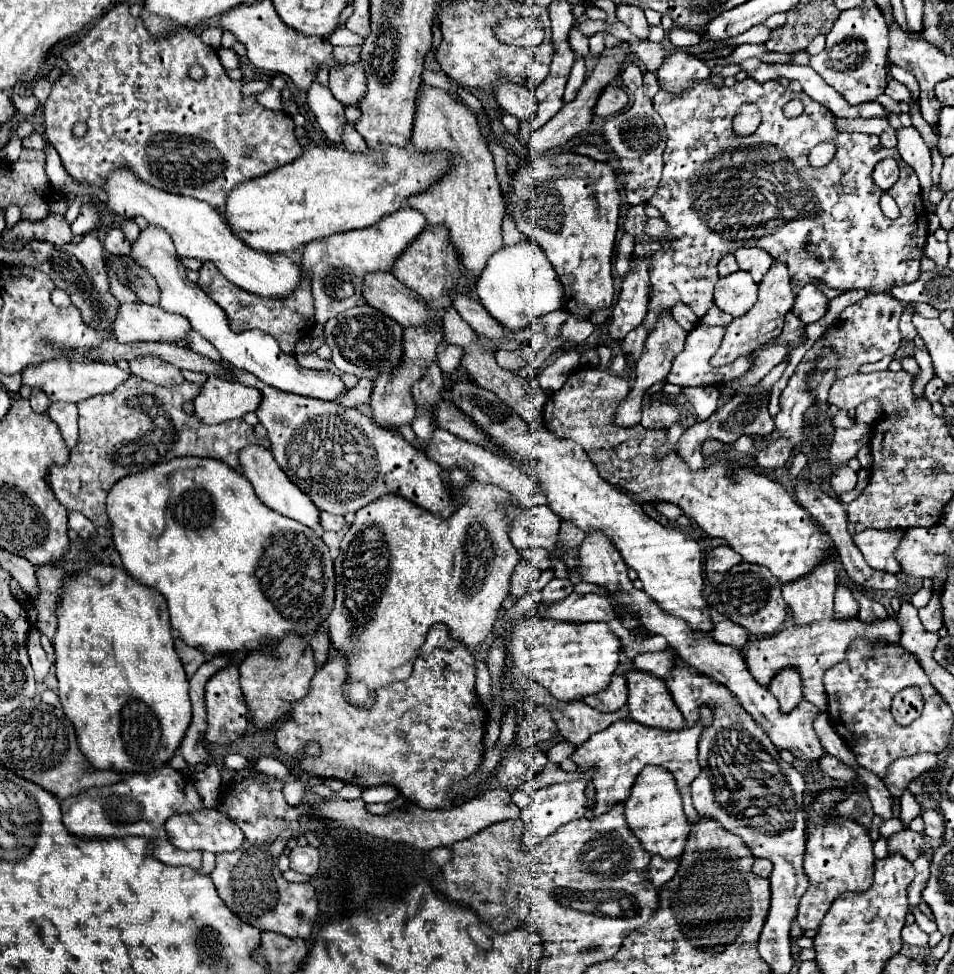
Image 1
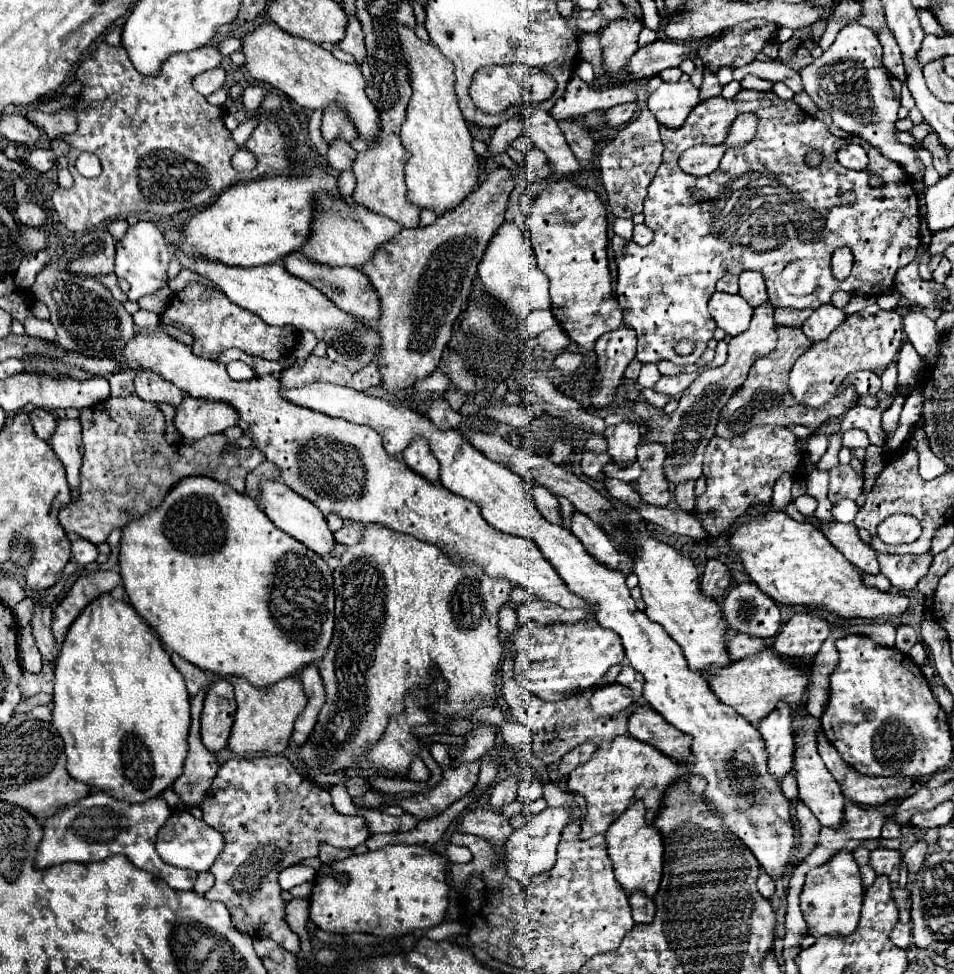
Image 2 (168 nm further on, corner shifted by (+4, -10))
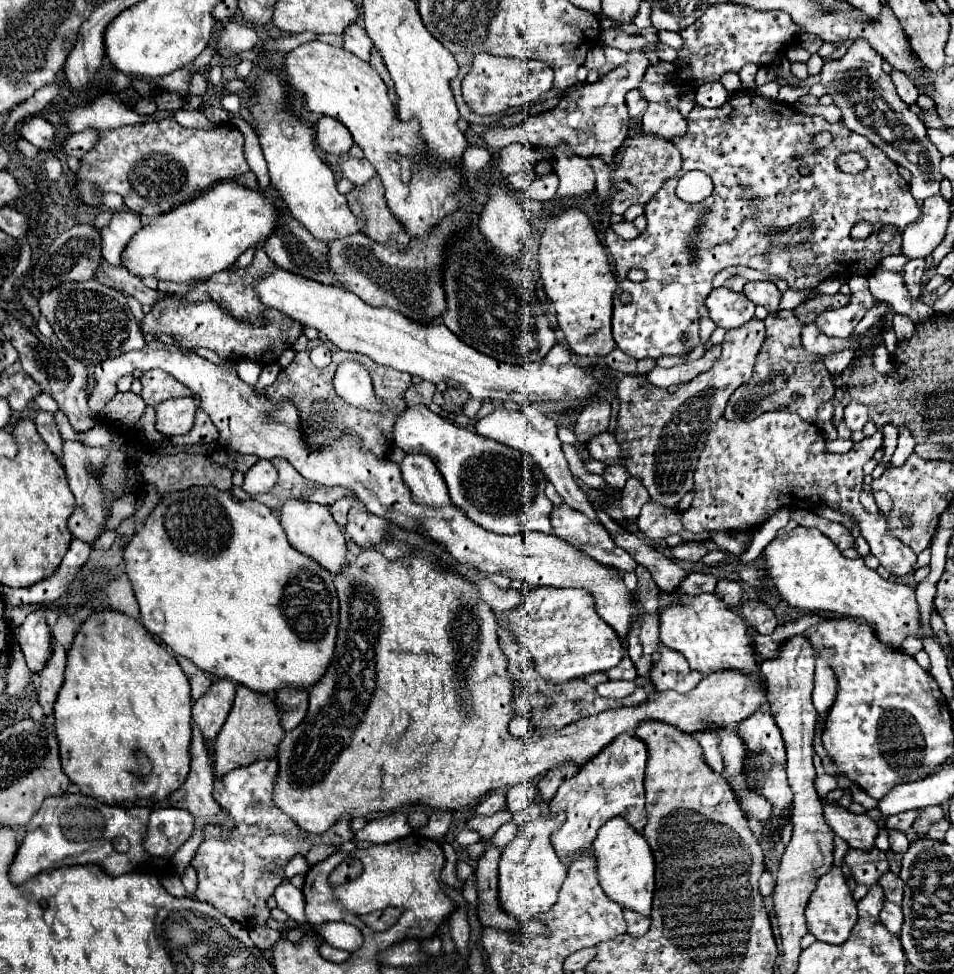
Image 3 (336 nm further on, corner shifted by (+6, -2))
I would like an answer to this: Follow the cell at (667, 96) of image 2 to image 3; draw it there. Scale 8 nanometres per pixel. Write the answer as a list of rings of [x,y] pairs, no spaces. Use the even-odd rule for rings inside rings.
[[[649,103],[641,121],[641,129],[645,133],[653,133],[671,141],[677,135],[685,135],[687,121],[677,107],[667,107],[663,103]]]

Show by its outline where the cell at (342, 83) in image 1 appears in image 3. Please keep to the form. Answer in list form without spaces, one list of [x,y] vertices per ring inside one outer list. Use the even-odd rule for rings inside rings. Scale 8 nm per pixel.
[[[321,117],[315,125],[315,131],[317,131],[317,145],[325,151],[325,153],[345,153],[351,149],[353,145],[353,137],[351,133],[347,131],[347,127],[333,119],[333,117]]]

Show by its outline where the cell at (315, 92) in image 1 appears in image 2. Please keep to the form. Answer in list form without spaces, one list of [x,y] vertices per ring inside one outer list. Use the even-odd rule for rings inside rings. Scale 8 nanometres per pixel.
[[[331,143],[329,153],[327,153],[327,161],[337,173],[351,169],[355,163],[355,157],[357,157],[357,153],[353,151],[353,147],[349,143]]]

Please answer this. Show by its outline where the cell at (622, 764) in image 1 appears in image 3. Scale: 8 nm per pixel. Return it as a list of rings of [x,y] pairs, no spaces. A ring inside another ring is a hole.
[[[629,733],[619,735],[609,743],[599,755],[589,759],[581,771],[561,783],[555,797],[551,799],[551,811],[565,811],[567,819],[565,823],[551,835],[553,847],[559,851],[561,857],[575,857],[579,851],[587,849],[597,829],[611,817],[625,817],[629,825],[635,831],[643,831],[647,823],[647,811],[645,811],[645,791],[643,791],[643,775],[647,765],[649,751],[645,743]]]

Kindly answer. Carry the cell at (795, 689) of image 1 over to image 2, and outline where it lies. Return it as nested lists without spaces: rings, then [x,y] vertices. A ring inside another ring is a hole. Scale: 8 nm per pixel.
[[[781,703],[771,715],[763,717],[757,725],[761,739],[765,741],[769,773],[777,783],[781,783],[793,767],[795,741],[791,733],[791,711],[793,709],[787,703]]]

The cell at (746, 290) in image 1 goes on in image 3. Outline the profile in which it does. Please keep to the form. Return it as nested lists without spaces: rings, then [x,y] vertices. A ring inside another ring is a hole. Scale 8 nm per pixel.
[[[725,287],[713,289],[705,301],[711,319],[723,329],[735,329],[747,323],[755,313],[755,303],[743,293],[733,293]]]

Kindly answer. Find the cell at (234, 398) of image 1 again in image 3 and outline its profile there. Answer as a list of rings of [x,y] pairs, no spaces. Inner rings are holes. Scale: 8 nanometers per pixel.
[[[193,397],[183,399],[169,399],[155,407],[157,411],[157,431],[167,437],[185,435],[193,429],[197,403]]]

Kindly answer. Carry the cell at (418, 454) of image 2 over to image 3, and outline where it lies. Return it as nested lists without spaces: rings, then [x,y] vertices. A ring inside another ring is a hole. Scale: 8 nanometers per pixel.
[[[405,455],[399,467],[417,503],[431,507],[451,503],[445,487],[445,479],[441,479],[437,465],[427,455]]]

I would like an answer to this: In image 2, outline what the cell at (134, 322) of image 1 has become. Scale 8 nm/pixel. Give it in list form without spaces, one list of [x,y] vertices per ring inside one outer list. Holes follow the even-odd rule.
[[[157,331],[153,335],[137,333],[131,339],[131,343],[127,343],[127,347],[123,349],[123,359],[125,361],[119,363],[121,369],[129,367],[129,369],[137,369],[137,371],[153,371],[153,373],[161,375],[163,379],[175,383],[189,397],[229,403],[239,415],[237,427],[241,427],[245,437],[249,437],[253,441],[253,447],[257,447],[259,451],[265,453],[267,461],[275,463],[281,469],[281,481],[285,485],[289,485],[293,491],[297,491],[301,497],[305,497],[313,505],[317,505],[323,515],[337,513],[343,519],[355,519],[359,523],[379,523],[391,531],[407,533],[421,541],[441,547],[453,563],[479,565],[479,567],[483,567],[483,571],[489,577],[507,579],[512,586],[522,587],[533,598],[557,603],[565,609],[585,609],[585,611],[593,609],[587,599],[583,599],[567,589],[567,585],[557,575],[553,565],[543,557],[543,553],[539,551],[535,541],[523,539],[517,535],[513,537],[513,535],[491,529],[491,525],[487,525],[487,521],[479,515],[479,507],[475,507],[475,503],[471,503],[469,499],[463,499],[459,495],[453,495],[451,491],[447,491],[445,487],[441,487],[437,483],[429,483],[427,479],[413,473],[403,461],[395,461],[393,457],[389,457],[387,451],[383,451],[381,435],[377,431],[373,431],[371,427],[355,425],[345,419],[327,417],[313,409],[307,409],[307,407],[301,407],[301,405],[295,405],[295,403],[283,399],[279,393],[279,383],[275,381],[273,375],[263,375],[261,379],[253,377],[249,381],[235,381],[227,375],[225,363],[197,357],[197,355],[193,355],[189,345],[179,343],[161,331]]]

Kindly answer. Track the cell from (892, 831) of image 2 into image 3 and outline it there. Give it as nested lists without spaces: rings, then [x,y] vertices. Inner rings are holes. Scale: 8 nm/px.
[[[889,831],[889,845],[893,851],[905,851],[909,847],[909,841],[901,831]]]

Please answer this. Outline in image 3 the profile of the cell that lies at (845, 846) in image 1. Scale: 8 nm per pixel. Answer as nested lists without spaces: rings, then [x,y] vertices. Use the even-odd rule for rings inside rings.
[[[833,865],[831,871],[827,871],[819,879],[819,883],[817,883],[807,907],[805,907],[805,917],[807,917],[809,933],[813,933],[819,941],[835,943],[835,945],[847,941],[847,937],[849,937],[849,933],[857,921],[857,903],[851,895],[851,889],[845,881],[843,871],[837,865]]]

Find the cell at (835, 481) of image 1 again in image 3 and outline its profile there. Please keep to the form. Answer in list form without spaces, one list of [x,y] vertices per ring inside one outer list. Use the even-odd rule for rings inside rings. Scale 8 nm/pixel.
[[[763,413],[755,417],[753,421],[737,421],[731,423],[727,419],[717,419],[707,435],[705,449],[699,457],[697,469],[695,469],[695,497],[691,501],[691,507],[683,513],[681,521],[683,527],[691,533],[701,531],[749,531],[769,519],[777,509],[781,507],[817,507],[827,505],[833,509],[841,509],[847,515],[853,515],[859,521],[861,535],[871,547],[871,555],[879,559],[879,563],[891,571],[895,577],[905,577],[913,571],[913,565],[917,563],[917,555],[909,551],[899,539],[895,539],[885,525],[885,519],[881,515],[869,515],[863,511],[859,503],[859,493],[863,487],[863,465],[875,455],[877,449],[883,447],[883,433],[875,431],[871,437],[865,437],[863,441],[855,443],[853,449],[845,455],[831,455],[825,451],[825,439],[822,437],[817,425],[803,421],[795,413]]]

